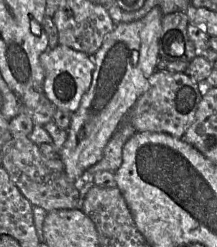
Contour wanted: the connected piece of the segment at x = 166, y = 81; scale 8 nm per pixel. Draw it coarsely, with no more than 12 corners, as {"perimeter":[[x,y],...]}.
{"perimeter":[[156,70],[124,118],[136,132],[181,139],[200,87]]}

